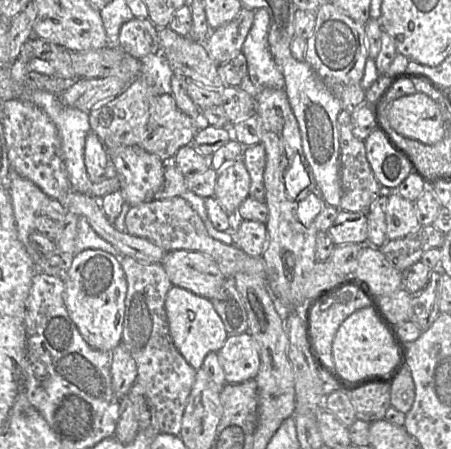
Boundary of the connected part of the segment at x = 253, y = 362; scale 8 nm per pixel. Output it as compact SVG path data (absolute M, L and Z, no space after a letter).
M250 333L229 336L217 356L227 383L255 379L260 357L257 342Z

